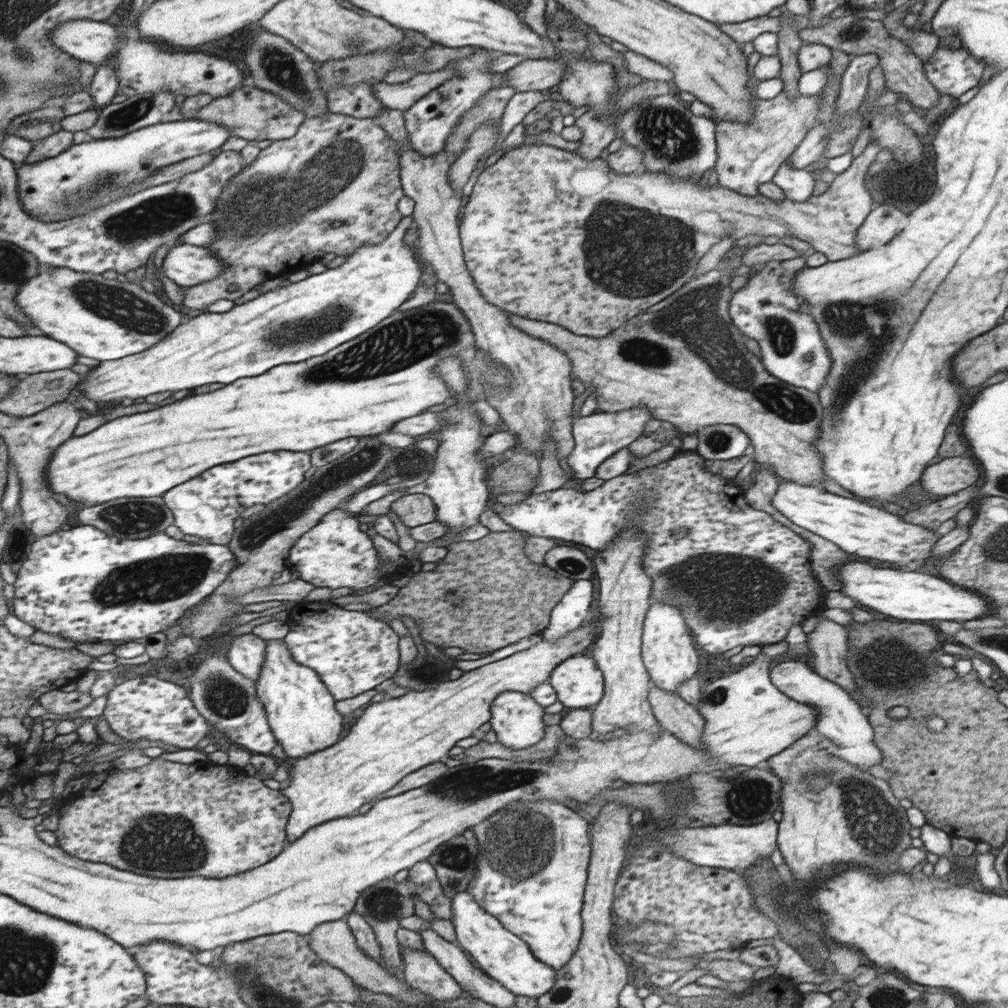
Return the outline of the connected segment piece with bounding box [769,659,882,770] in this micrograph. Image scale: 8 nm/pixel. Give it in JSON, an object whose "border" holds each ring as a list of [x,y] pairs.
{"border":[[[794,659],[777,664],[770,670],[769,676],[780,692],[788,695],[794,701],[808,703],[818,709],[818,722],[816,722],[815,729],[824,738],[828,738],[832,744],[836,744],[836,747],[839,748],[836,751],[838,758],[842,758],[862,770],[867,770],[882,762],[882,753],[873,743],[875,732],[868,721],[870,718],[844,688],[821,678],[810,663]]]}

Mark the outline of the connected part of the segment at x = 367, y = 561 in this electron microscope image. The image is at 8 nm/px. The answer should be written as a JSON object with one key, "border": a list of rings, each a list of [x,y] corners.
{"border":[[[342,508],[331,510],[289,550],[288,567],[296,570],[300,579],[316,588],[352,588],[354,591],[366,590],[382,580],[390,583],[394,578],[409,572],[408,564],[402,562],[396,567],[396,571],[384,575],[382,554],[375,549],[373,541],[359,526],[356,515]]]}

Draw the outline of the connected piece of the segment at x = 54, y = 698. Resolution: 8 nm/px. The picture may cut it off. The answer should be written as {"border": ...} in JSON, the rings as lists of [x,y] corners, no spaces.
{"border":[[[54,689],[43,694],[43,698],[40,698],[40,704],[48,712],[56,714],[60,720],[68,720],[70,714],[76,716],[80,710],[90,706],[93,699],[89,692],[64,692],[60,689]]]}

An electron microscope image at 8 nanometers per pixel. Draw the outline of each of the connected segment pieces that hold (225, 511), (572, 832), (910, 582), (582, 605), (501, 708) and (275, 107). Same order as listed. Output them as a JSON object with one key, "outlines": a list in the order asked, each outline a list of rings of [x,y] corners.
{"outlines":[[[[277,450],[256,453],[236,462],[206,470],[199,477],[164,493],[163,499],[172,511],[176,525],[184,535],[207,540],[207,544],[228,545],[234,537],[236,518],[249,505],[268,504],[280,495],[288,493],[305,480],[304,475],[311,468],[309,451],[294,452]]],[[[554,800],[514,802],[492,818],[496,820],[485,820],[472,828],[472,832],[476,834],[476,842],[479,842],[480,853],[476,854],[476,871],[465,892],[472,896],[473,902],[476,902],[480,909],[526,942],[538,961],[558,970],[575,954],[581,940],[581,911],[591,858],[591,824],[585,815]]],[[[846,562],[838,570],[838,578],[844,595],[850,596],[855,602],[870,607],[878,613],[901,621],[912,620],[914,623],[924,620],[976,620],[986,617],[992,606],[986,597],[978,596],[976,592],[958,588],[948,580],[930,576],[930,573],[906,572],[892,568],[872,568],[864,562]]],[[[591,579],[575,580],[560,602],[550,611],[550,623],[544,629],[543,638],[548,641],[566,635],[580,627],[588,618],[588,609],[594,596],[594,583]]],[[[506,690],[492,702],[490,712],[491,729],[506,748],[530,748],[544,738],[544,707],[529,694]]],[[[249,84],[244,88],[234,90],[228,96],[213,99],[210,104],[206,104],[204,108],[196,112],[192,119],[204,119],[204,121],[220,123],[220,125],[234,130],[236,136],[245,138],[248,141],[276,141],[292,138],[306,118],[302,110],[294,110],[294,106],[290,106],[280,96],[276,96],[268,90],[260,90],[259,87]]]]}

